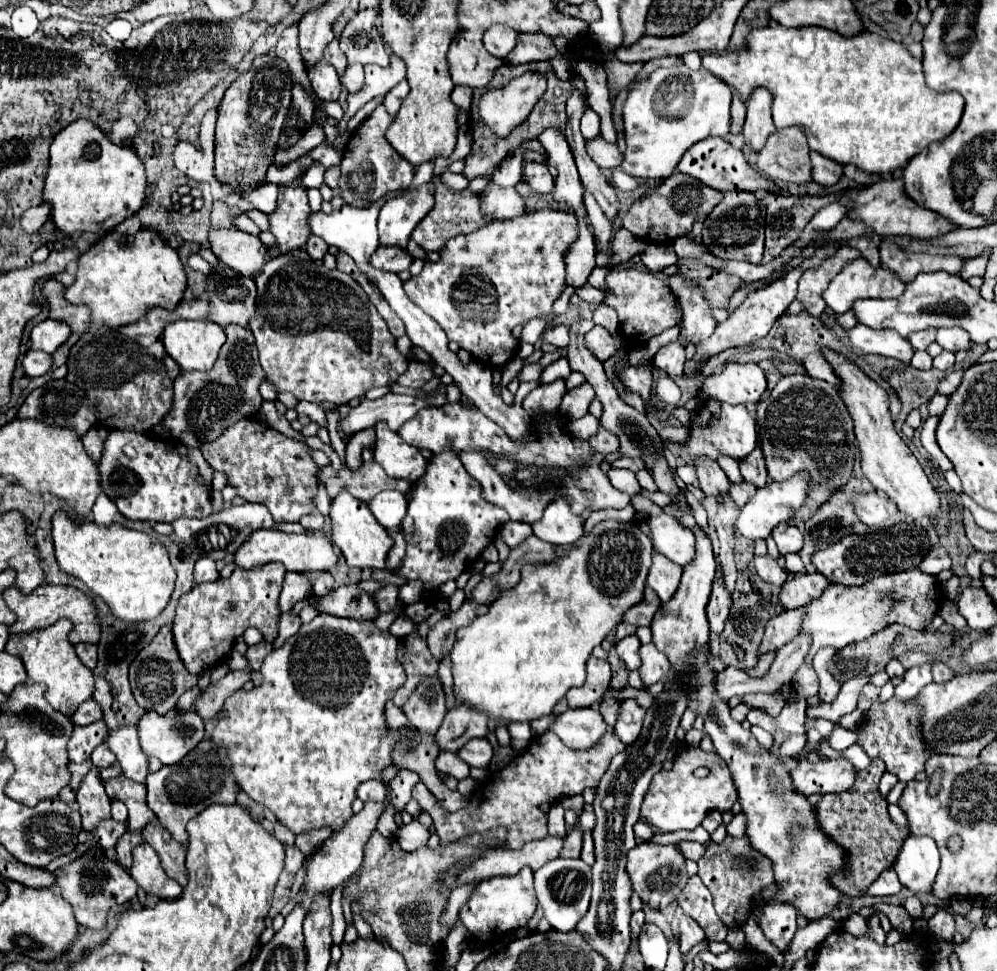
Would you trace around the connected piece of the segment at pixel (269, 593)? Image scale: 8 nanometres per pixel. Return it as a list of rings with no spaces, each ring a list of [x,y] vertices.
[[[270,562],[252,570],[236,568],[230,578],[196,584],[190,592],[180,596],[172,634],[176,650],[192,676],[226,662],[236,638],[242,636],[246,628],[260,630],[268,642],[278,638],[278,620],[282,614],[278,610],[278,594],[282,590],[284,574],[286,566],[280,562]]]

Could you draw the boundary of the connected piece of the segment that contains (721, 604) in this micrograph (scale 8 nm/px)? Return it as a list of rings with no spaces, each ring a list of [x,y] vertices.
[[[718,574],[718,578],[714,580],[714,586],[712,586],[710,602],[706,606],[708,622],[710,622],[710,632],[720,634],[724,630],[724,624],[726,624],[726,618],[728,618],[728,612],[730,612],[730,604],[732,604],[730,592],[726,590],[722,574]]]

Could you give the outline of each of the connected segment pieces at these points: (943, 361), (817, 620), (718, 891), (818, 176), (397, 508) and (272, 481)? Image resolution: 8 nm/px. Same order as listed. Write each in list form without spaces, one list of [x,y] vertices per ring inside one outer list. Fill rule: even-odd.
[[[944,350],[940,356],[934,358],[934,368],[938,368],[938,370],[950,370],[950,368],[954,366],[954,362],[956,362],[956,360],[954,360],[954,354]]]
[[[918,568],[898,574],[886,574],[882,578],[870,580],[864,586],[830,584],[818,600],[812,600],[806,606],[802,632],[808,632],[812,636],[812,646],[806,654],[806,662],[812,662],[818,648],[834,646],[836,650],[840,650],[846,644],[860,642],[894,622],[914,630],[926,630],[932,624],[932,618],[938,614],[942,602],[944,596],[936,578],[930,574],[922,574]]]
[[[726,836],[722,844],[708,842],[708,848],[704,856],[698,860],[698,876],[702,878],[704,886],[710,890],[716,914],[728,928],[740,928],[748,914],[752,912],[752,896],[762,892],[762,886],[774,884],[774,874],[772,874],[772,864],[766,860],[762,854],[750,848],[748,838],[732,838]],[[738,860],[748,860],[748,868],[738,866]]]
[[[812,152],[810,154],[812,158],[812,176],[814,176],[814,182],[818,182],[820,186],[834,186],[840,178],[842,178],[842,164],[818,154],[818,152]]]
[[[384,490],[380,494],[374,496],[374,500],[368,504],[370,512],[374,514],[374,518],[386,528],[398,528],[402,518],[406,516],[406,508],[408,508],[408,500],[404,494],[394,492],[394,490]]]
[[[240,418],[240,422],[228,426],[214,442],[204,442],[200,450],[206,462],[226,476],[228,486],[238,490],[238,496],[246,502],[266,504],[276,522],[298,522],[316,508],[318,466],[306,442],[288,438],[256,418]]]

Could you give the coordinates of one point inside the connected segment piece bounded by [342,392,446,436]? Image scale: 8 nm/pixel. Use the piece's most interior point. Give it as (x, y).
(394, 409)

